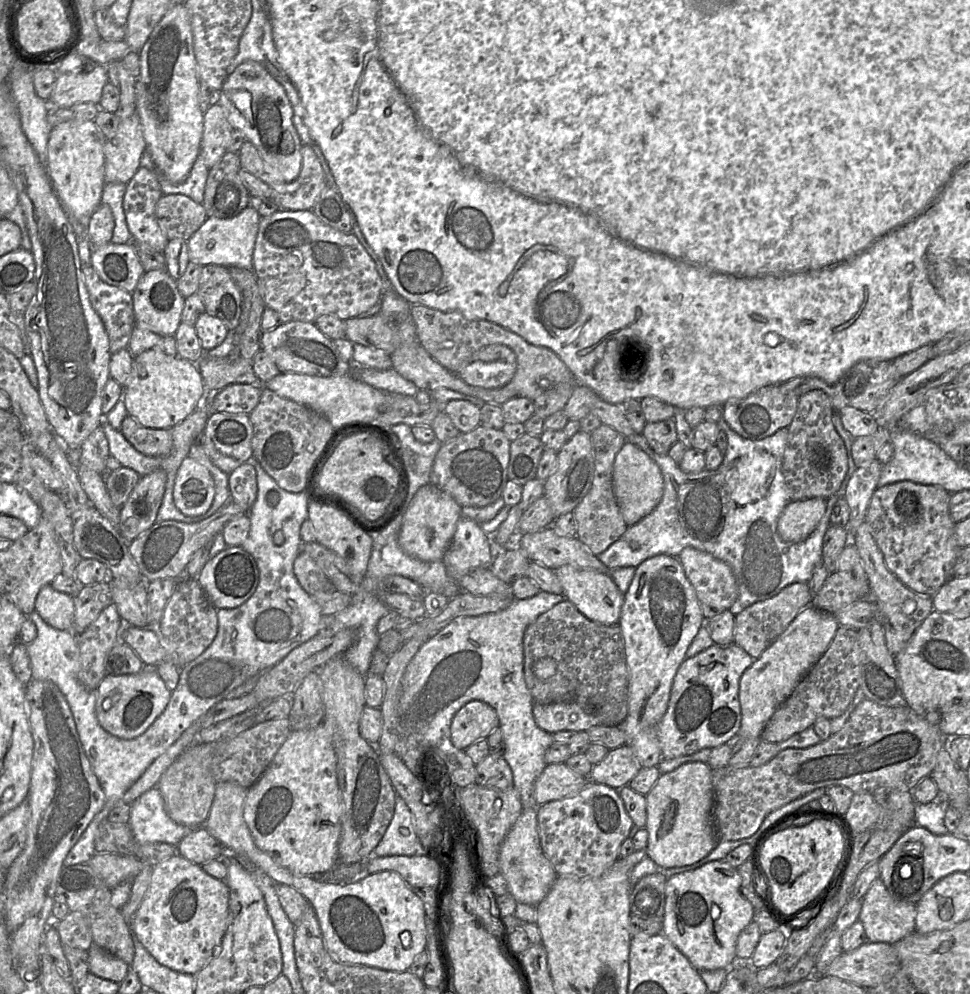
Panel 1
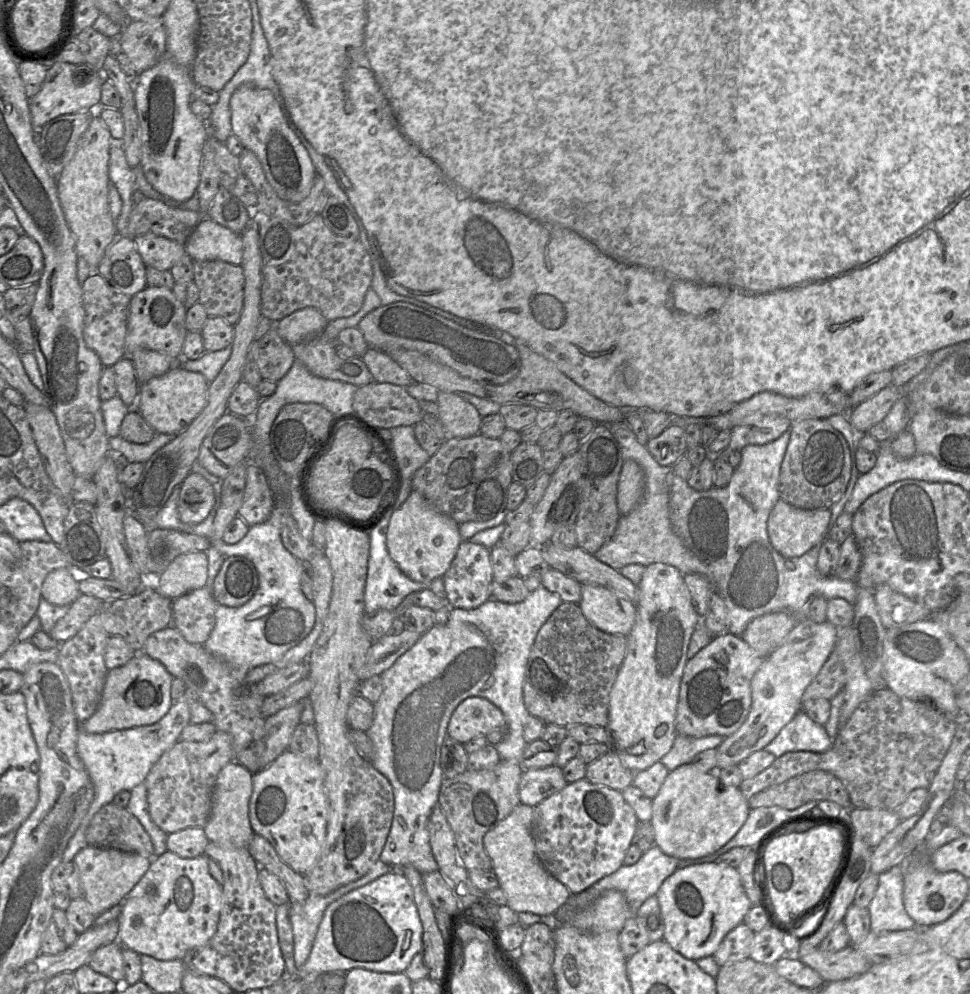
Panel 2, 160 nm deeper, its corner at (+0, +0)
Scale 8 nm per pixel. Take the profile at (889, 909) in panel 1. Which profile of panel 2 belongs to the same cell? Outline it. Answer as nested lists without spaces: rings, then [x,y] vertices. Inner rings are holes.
[[[896,865],[879,875],[875,895],[868,906],[871,932],[893,932],[917,926],[903,903],[904,868]]]

